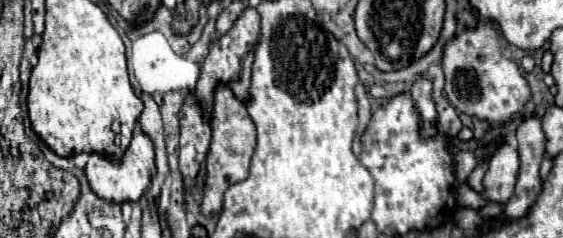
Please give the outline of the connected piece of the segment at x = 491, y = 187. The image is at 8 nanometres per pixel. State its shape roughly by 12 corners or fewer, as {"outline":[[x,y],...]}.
{"outline":[[503,145],[483,177],[485,201],[507,203],[519,155]]}

